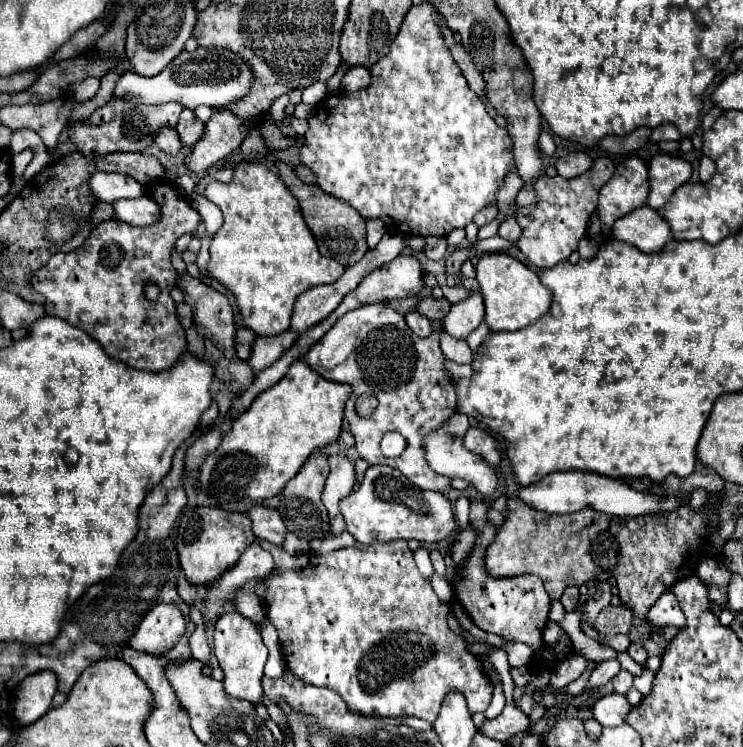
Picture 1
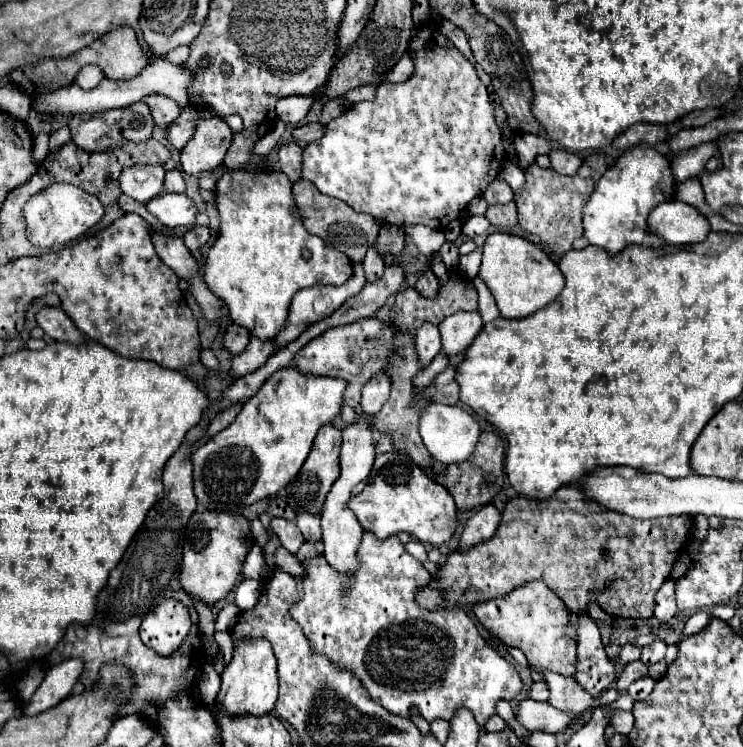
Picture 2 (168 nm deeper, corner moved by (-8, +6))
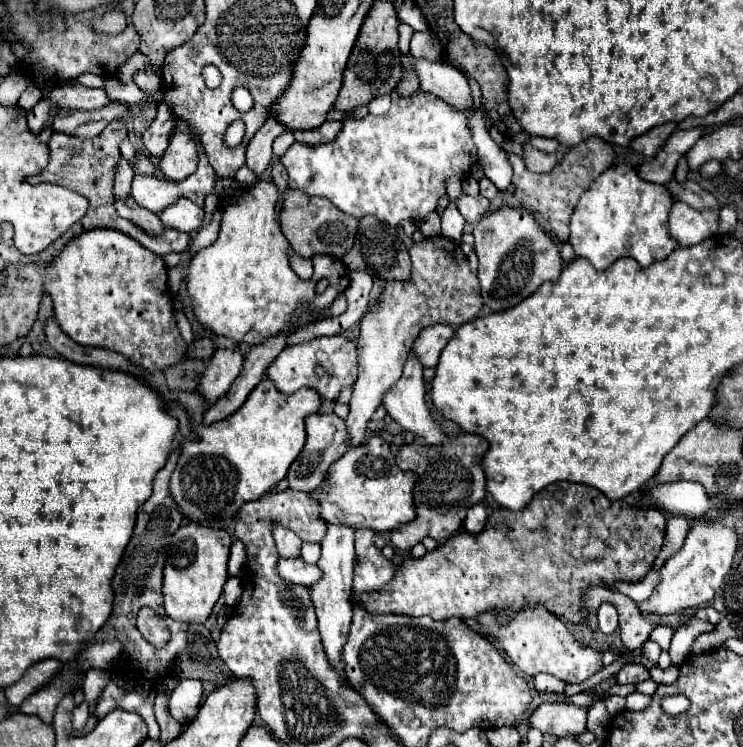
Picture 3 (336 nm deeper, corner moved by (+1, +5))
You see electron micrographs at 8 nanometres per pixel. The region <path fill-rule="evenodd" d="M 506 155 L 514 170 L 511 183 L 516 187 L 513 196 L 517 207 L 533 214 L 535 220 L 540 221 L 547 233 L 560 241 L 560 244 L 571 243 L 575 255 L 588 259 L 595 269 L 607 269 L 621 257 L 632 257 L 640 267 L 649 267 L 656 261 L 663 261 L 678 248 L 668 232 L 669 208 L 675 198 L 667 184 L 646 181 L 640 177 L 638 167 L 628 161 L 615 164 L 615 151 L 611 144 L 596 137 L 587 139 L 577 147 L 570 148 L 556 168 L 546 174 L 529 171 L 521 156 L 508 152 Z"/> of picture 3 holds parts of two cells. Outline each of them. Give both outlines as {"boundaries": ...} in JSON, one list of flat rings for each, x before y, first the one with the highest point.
{"boundaries":[[[593,137,577,147,570,148,564,158,557,163,556,168,550,173,539,174,529,171,523,161,514,153,506,153,514,177,513,196,517,207,533,214,535,220,540,221,550,236,555,237,560,244,568,242,570,238,570,218,576,208,578,198,588,189,592,181,609,166,613,165,615,151,613,146,603,140]],[[628,161,614,163,578,198,570,218,568,242,575,255,588,259,595,269,607,269,621,257,632,257,640,267,649,267,678,248,668,232,669,208,674,200,667,184,646,181,638,167]]]}

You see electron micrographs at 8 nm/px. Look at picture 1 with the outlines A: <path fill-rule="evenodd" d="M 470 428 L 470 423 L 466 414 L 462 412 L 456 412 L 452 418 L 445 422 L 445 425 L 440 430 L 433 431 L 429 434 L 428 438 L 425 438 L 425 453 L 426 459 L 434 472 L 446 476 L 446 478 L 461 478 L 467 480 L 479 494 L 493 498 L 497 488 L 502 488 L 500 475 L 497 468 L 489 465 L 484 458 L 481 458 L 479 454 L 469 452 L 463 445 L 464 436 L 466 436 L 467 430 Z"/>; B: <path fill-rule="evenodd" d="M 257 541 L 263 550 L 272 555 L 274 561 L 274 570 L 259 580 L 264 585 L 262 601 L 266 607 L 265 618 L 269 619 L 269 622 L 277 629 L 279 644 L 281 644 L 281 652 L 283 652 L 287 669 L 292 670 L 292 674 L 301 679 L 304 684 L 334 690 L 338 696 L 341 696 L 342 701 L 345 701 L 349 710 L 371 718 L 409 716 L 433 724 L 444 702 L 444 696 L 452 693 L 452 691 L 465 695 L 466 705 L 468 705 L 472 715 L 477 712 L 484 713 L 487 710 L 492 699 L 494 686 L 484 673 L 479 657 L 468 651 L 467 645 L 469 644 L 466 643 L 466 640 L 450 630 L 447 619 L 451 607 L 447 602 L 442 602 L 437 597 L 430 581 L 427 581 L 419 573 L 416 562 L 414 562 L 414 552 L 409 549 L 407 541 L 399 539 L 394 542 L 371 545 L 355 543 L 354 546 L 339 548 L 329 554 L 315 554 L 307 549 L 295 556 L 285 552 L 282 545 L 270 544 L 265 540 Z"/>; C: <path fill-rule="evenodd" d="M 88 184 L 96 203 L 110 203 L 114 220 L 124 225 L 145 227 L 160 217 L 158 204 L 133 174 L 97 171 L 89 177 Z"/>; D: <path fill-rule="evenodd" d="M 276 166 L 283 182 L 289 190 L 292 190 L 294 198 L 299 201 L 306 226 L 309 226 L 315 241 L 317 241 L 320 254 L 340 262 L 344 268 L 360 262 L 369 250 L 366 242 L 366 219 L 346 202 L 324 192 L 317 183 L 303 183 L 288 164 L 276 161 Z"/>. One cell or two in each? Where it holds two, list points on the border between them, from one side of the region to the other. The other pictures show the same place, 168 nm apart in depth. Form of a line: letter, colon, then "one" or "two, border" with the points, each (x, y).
A: one
B: one
C: two, border (146, 194), (134, 198), (113, 200), (110, 203)
D: one

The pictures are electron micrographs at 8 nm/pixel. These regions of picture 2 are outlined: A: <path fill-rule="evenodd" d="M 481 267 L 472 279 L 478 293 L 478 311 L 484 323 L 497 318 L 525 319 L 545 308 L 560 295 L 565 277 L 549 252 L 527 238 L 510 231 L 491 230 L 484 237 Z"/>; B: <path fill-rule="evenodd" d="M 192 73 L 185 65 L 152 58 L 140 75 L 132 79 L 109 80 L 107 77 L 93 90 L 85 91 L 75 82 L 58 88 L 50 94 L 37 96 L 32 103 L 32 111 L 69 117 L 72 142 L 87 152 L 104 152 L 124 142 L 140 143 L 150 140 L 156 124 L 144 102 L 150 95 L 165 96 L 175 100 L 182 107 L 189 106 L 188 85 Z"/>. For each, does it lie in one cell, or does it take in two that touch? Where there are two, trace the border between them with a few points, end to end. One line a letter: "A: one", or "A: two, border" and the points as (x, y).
A: two, border (478, 274), (492, 295), (500, 316)
B: two, border (143, 101), (134, 101), (122, 107), (104, 109), (92, 114), (81, 112), (69, 117)

